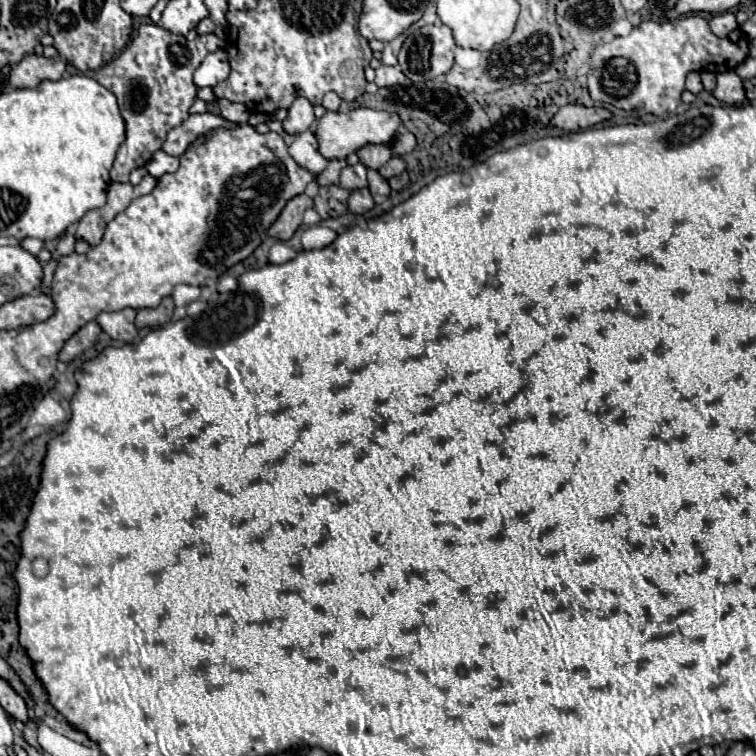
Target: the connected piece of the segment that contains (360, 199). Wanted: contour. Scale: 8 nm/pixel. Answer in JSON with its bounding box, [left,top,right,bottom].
[347,189,373,213]

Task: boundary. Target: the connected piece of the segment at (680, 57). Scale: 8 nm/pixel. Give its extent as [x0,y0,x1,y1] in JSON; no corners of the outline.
[587,15,747,115]

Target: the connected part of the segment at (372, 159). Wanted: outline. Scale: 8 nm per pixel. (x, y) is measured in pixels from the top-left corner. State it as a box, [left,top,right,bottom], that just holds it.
[357,145,393,169]

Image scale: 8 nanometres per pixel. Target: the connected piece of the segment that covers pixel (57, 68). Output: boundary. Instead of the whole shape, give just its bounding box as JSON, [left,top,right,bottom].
[9,55,67,87]

